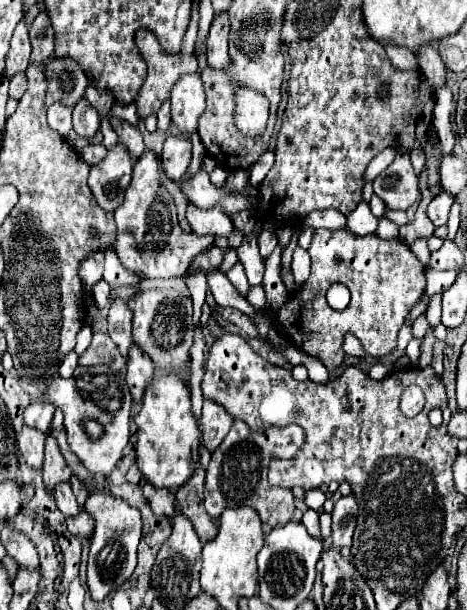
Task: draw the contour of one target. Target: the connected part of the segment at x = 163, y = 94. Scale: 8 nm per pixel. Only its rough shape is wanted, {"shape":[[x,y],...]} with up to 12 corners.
{"shape":[[147,28],[135,34],[149,74],[137,114],[155,114],[179,76],[197,72],[193,54],[167,54]]}

